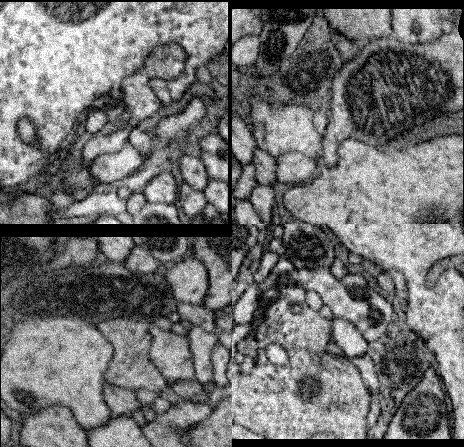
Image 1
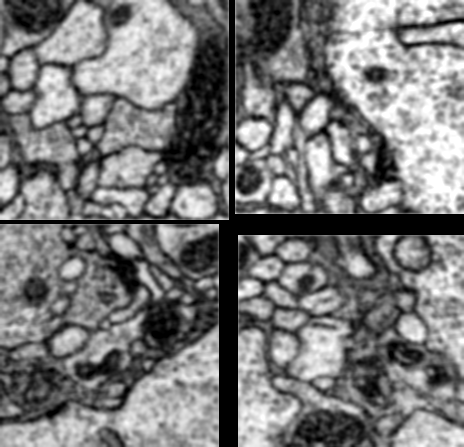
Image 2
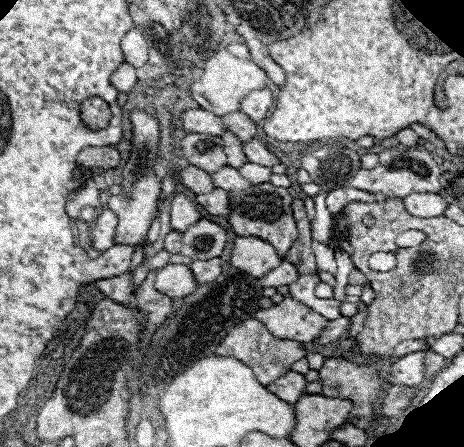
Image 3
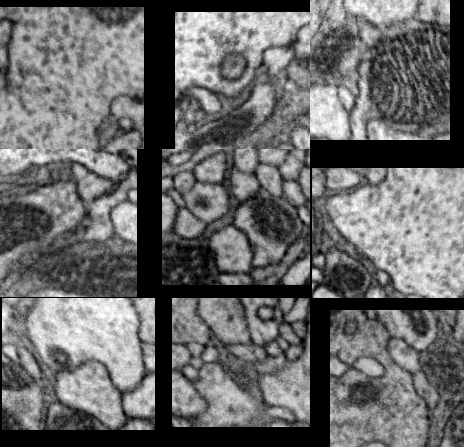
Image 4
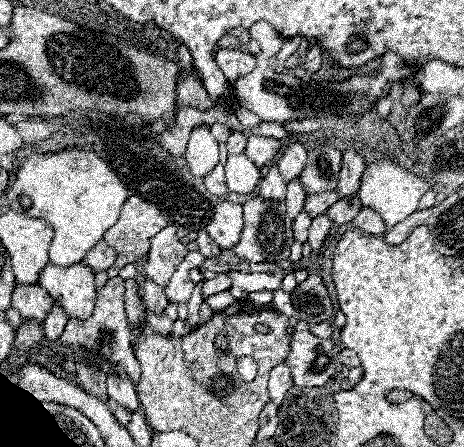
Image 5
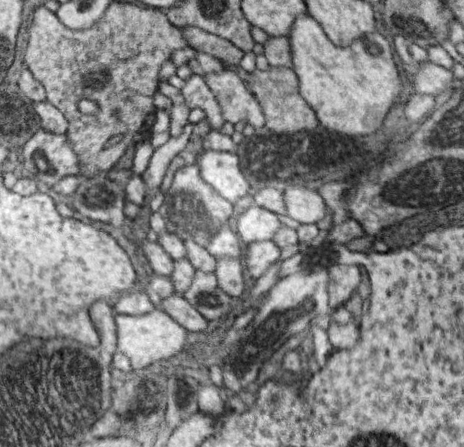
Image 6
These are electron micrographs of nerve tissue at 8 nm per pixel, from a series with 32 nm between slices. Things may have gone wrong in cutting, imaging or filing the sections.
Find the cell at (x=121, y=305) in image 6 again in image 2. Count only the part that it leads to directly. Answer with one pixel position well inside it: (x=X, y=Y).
(x=283, y=346)

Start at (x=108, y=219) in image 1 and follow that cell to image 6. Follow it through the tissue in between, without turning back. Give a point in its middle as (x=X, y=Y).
(x=303, y=205)

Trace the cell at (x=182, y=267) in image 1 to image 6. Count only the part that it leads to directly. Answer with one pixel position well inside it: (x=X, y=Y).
(x=222, y=171)

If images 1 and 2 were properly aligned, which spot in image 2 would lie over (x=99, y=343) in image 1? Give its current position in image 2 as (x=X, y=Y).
(x=158, y=98)

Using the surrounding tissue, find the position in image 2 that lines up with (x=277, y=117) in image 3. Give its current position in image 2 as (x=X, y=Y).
(x=257, y=348)

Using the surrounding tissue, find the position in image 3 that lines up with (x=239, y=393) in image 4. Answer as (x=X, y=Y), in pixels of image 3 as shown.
(x=363, y=365)

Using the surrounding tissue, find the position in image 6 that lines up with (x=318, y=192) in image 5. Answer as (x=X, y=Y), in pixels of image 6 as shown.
(x=194, y=284)

